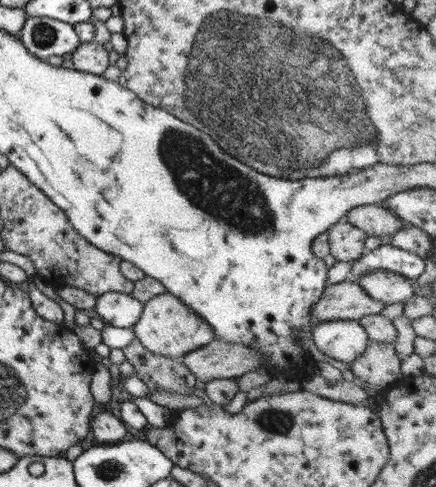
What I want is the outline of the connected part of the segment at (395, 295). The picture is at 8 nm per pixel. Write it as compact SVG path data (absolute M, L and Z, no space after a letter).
M373 270L363 274L357 283L372 298L386 304L405 303L416 294L412 286L413 280L389 270Z

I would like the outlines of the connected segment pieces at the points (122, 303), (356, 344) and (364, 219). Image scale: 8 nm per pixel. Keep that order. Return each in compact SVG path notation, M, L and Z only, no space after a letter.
M106 292L96 298L93 314L106 325L132 328L143 311L144 303L131 294Z
M329 320L314 326L315 345L326 356L350 364L367 347L369 338L358 320Z
M377 203L354 207L346 214L344 220L363 230L367 237L393 236L404 228L397 216Z

